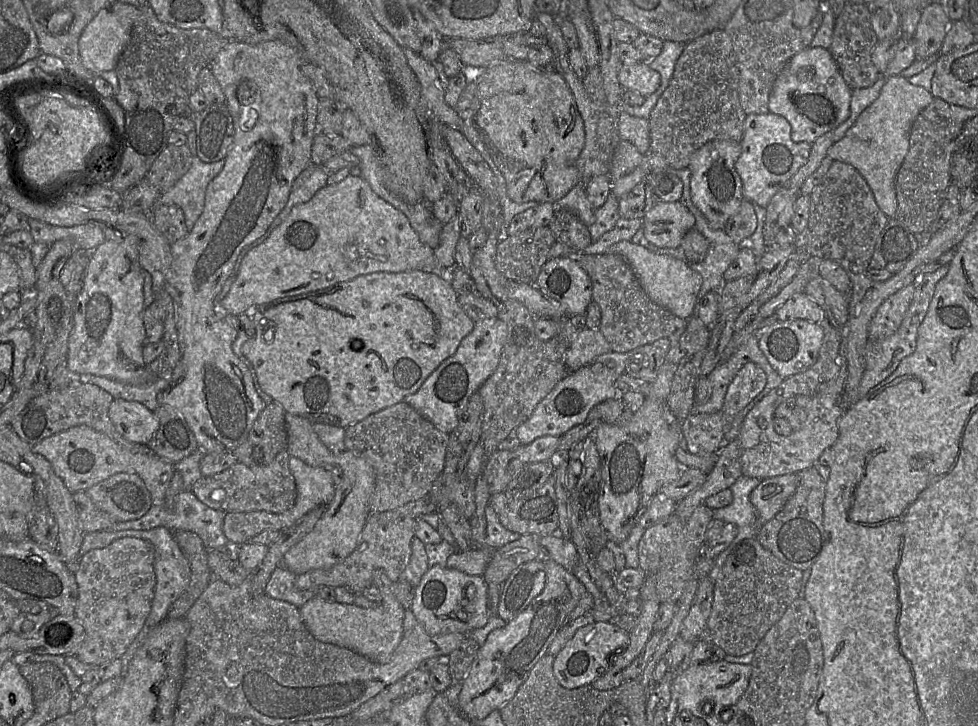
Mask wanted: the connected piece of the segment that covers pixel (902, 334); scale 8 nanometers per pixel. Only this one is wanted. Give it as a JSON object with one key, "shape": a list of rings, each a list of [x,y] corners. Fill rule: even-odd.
{"shape":[[[944,265],[930,274],[924,274],[914,283],[915,292],[910,307],[900,325],[892,335],[883,339],[869,339],[865,349],[865,369],[859,387],[860,398],[865,396],[873,387],[887,379],[899,366],[901,361],[911,355],[917,345],[918,329],[923,322],[930,302],[934,296],[937,283],[949,271],[949,265]]]}

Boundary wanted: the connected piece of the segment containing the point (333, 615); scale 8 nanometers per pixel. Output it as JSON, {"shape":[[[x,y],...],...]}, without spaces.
{"shape":[[[375,569],[372,577],[373,584],[381,594],[377,607],[362,608],[355,604],[329,602],[314,595],[299,608],[299,612],[304,625],[315,639],[350,649],[373,662],[384,664],[390,660],[401,641],[405,608],[396,599],[394,583],[383,569]]]}

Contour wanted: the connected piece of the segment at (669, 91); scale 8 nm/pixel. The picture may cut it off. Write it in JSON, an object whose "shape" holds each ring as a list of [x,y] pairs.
{"shape":[[[715,29],[688,42],[668,87],[648,118],[650,152],[664,157],[674,169],[685,169],[692,154],[709,141],[741,142],[747,114],[740,104],[738,84],[736,53],[724,29]]]}

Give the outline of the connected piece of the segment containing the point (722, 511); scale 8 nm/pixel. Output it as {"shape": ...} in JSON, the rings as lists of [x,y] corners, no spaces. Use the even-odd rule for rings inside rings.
{"shape":[[[741,476],[729,488],[733,501],[726,507],[712,509],[713,517],[725,523],[733,523],[738,528],[738,533],[732,543],[756,537],[759,526],[757,511],[750,502],[751,491],[766,478]]]}

